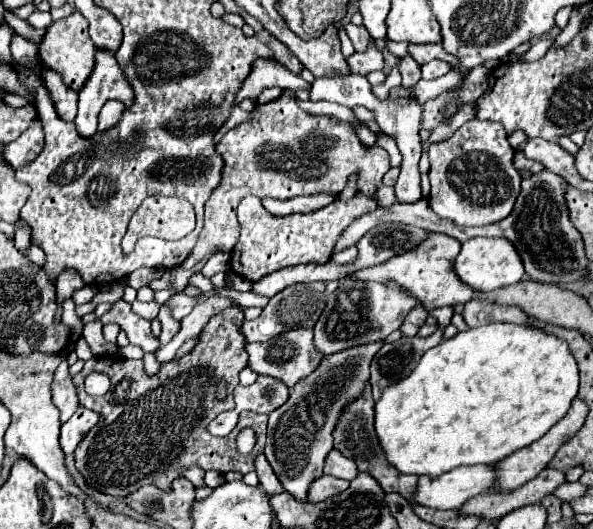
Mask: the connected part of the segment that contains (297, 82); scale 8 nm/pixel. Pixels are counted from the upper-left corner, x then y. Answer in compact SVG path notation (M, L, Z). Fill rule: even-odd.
M256 59L252 73L248 75L248 79L242 83L240 91L236 93L234 99L234 107L242 101L242 99L252 99L258 101L258 95L266 89L266 87L280 87L280 89L308 89L310 85L300 77L290 73L286 67L278 65L276 61L270 59Z

